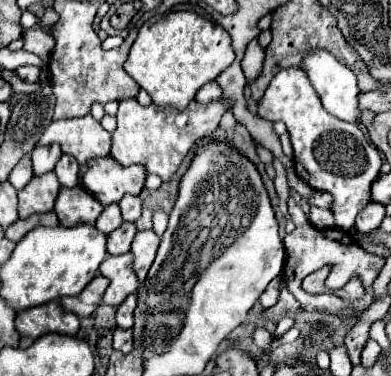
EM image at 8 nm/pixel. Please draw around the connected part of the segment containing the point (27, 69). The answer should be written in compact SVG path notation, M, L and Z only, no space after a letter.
M25 65L25 67L19 67L17 69L17 75L21 81L29 81L29 83L35 83L39 81L39 75L41 75L41 69L39 67L31 67L31 65Z

